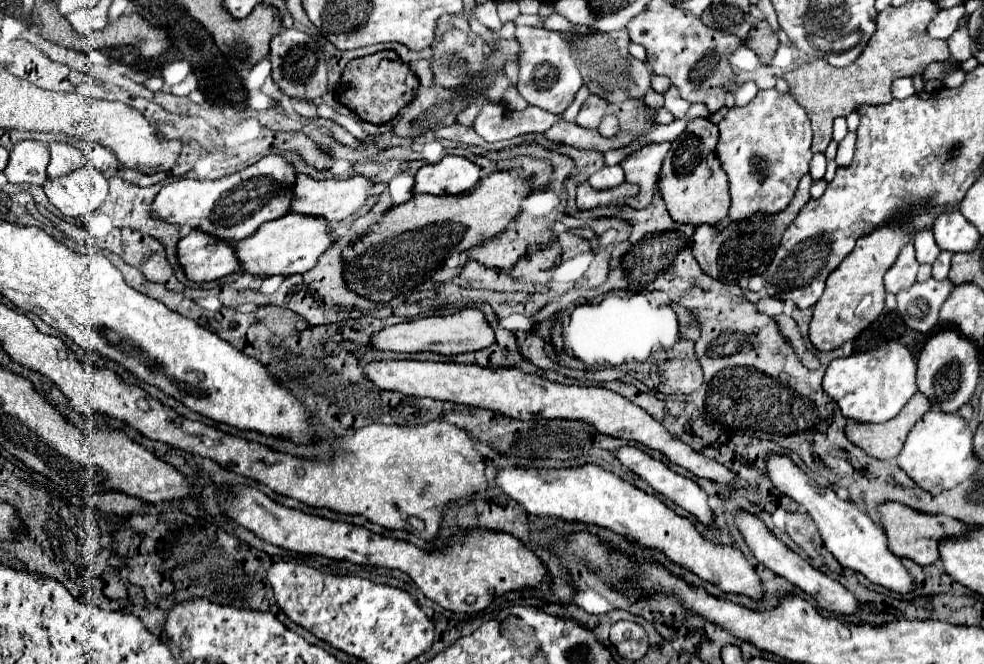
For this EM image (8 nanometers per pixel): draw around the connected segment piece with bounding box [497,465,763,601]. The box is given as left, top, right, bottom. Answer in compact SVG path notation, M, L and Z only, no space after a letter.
M583 465L571 469L503 469L497 473L497 485L517 503L521 503L533 517L555 517L567 523L587 523L605 527L645 549L661 551L679 567L689 569L701 581L717 585L723 593L745 595L753 601L763 599L763 585L755 573L755 565L735 547L713 545L703 539L695 525L669 509L655 495L647 495L621 477L597 467Z

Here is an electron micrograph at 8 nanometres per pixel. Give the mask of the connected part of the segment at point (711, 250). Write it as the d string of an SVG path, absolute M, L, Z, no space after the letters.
M805 175L801 179L801 185L799 185L789 209L777 213L775 217L757 215L757 217L745 219L745 221L725 219L717 227L701 225L691 239L691 253L697 259L697 263L701 265L701 269L705 269L705 273L709 277L715 277L725 283L739 283L739 281L749 279L753 275L765 273L765 269L769 267L769 261L773 259L773 253L777 251L777 245L781 241L783 231L797 217L801 207L809 201L809 187L811 187L811 177Z

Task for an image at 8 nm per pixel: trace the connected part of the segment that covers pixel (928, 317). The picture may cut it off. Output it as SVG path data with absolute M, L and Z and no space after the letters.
M933 277L915 283L909 289L903 289L897 293L897 307L903 317L903 321L921 333L931 331L937 325L937 313L941 305L951 295L951 281L935 281Z

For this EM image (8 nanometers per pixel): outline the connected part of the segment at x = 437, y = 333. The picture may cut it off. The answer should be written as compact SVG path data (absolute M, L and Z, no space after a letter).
M467 307L463 311L445 317L421 317L415 321L391 325L369 337L369 345L379 351L395 351L395 353L431 351L439 355L459 355L459 353L479 351L489 347L493 341L495 341L493 329L489 327L485 315L477 307Z

